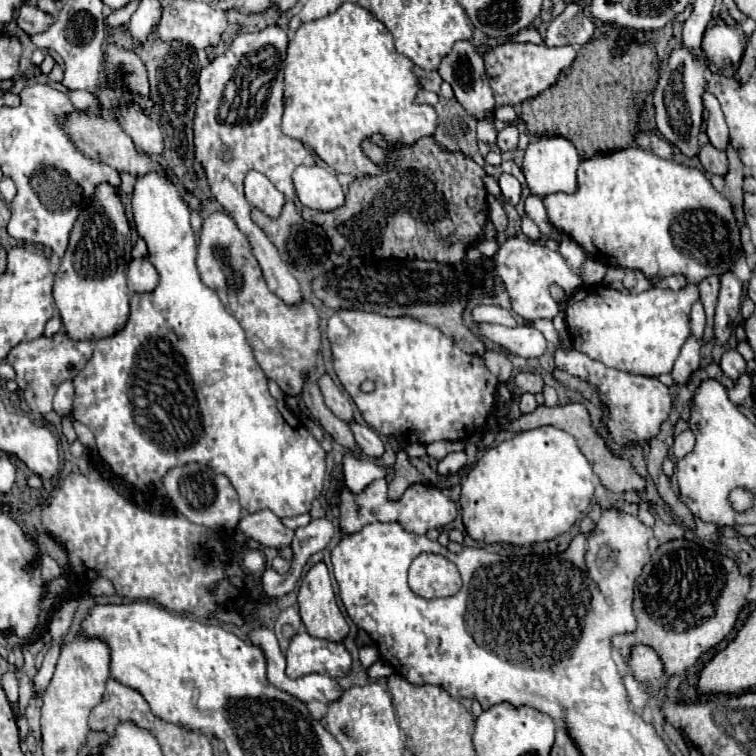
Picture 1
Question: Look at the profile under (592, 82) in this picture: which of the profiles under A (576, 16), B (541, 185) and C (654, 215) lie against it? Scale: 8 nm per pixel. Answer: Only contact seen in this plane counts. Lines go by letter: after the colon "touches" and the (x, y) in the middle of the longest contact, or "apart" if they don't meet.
A: touches (589, 40)
B: touches (563, 137)
C: touches (607, 152)

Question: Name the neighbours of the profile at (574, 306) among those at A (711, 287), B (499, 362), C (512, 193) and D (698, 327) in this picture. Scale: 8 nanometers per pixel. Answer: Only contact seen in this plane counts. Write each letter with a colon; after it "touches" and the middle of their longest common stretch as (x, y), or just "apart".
A: touches (698, 292)
B: apart
C: apart
D: touches (689, 317)

